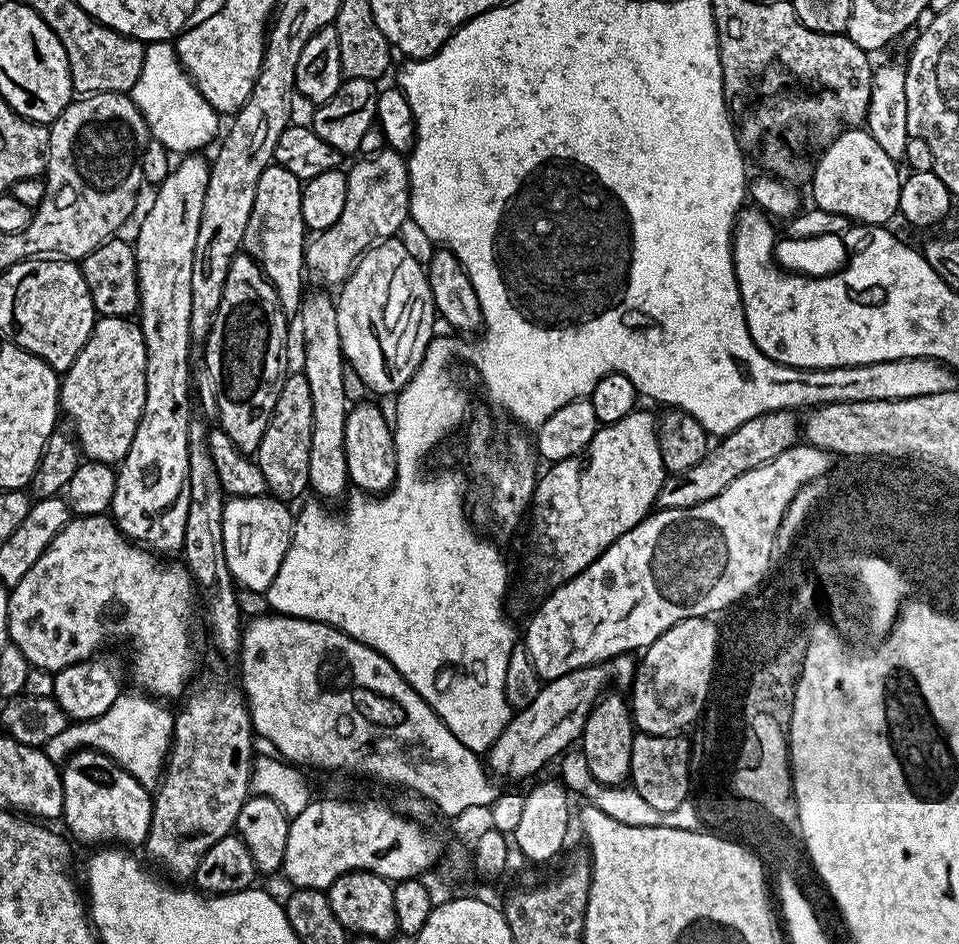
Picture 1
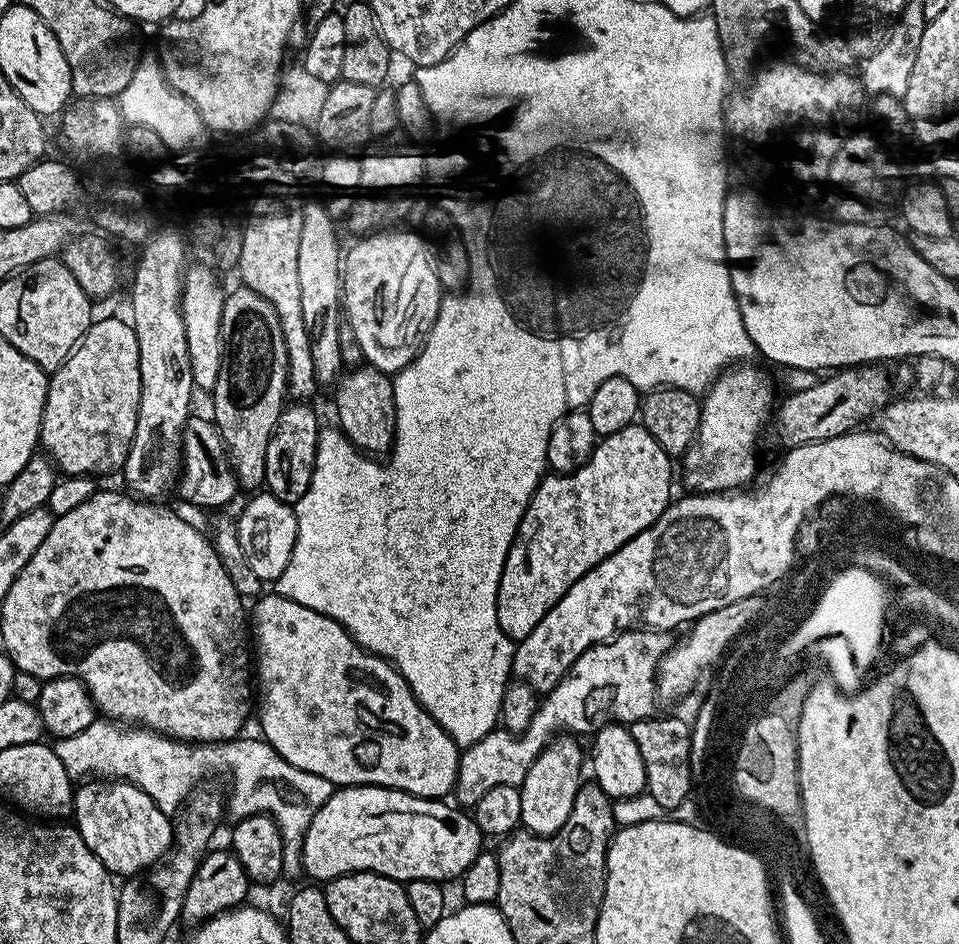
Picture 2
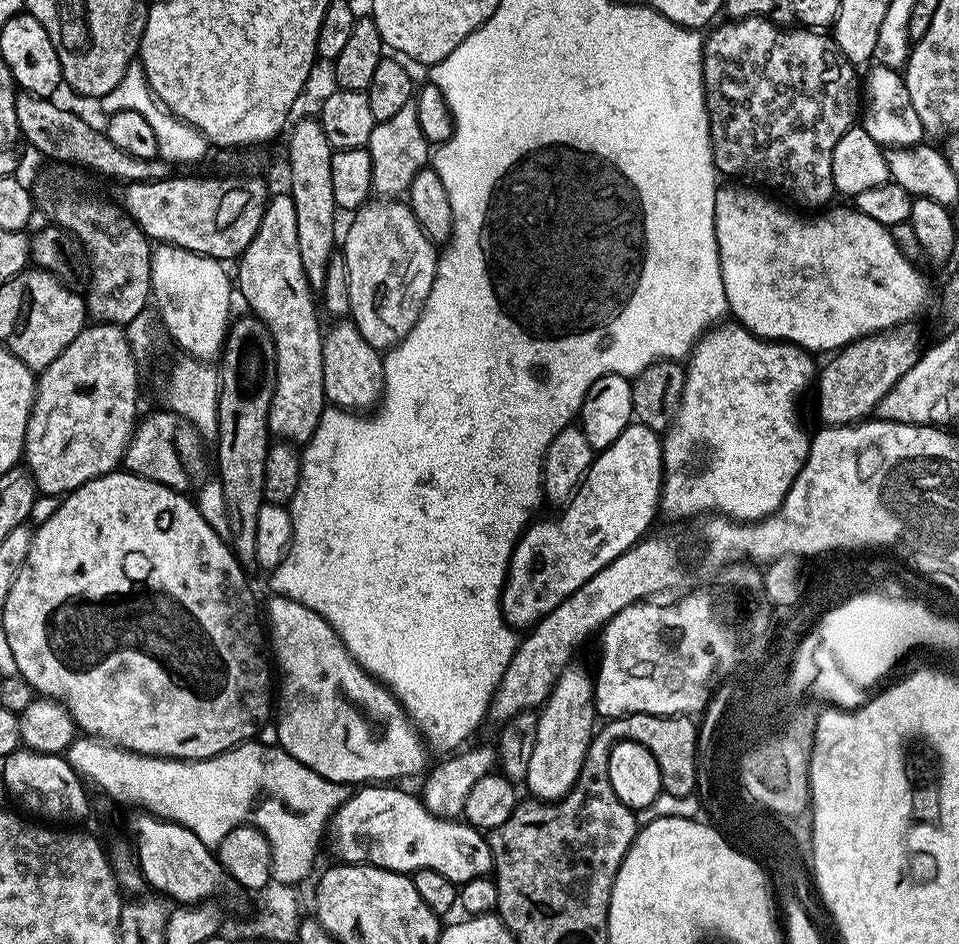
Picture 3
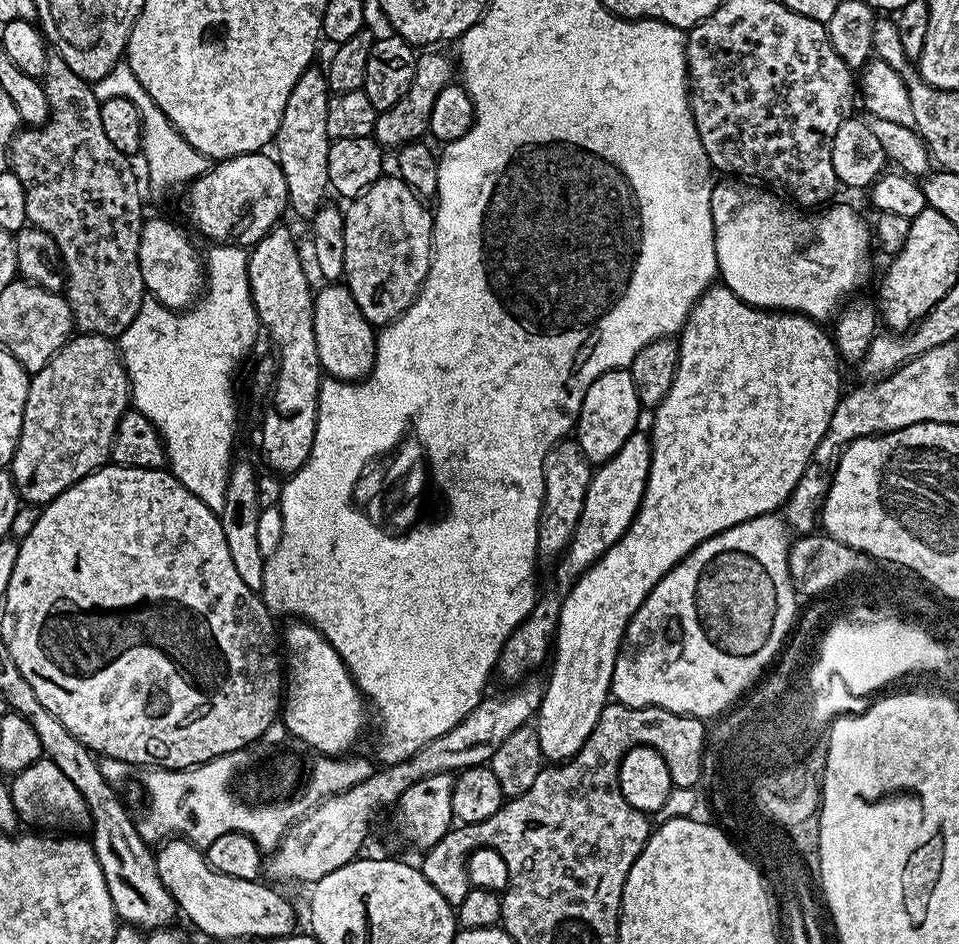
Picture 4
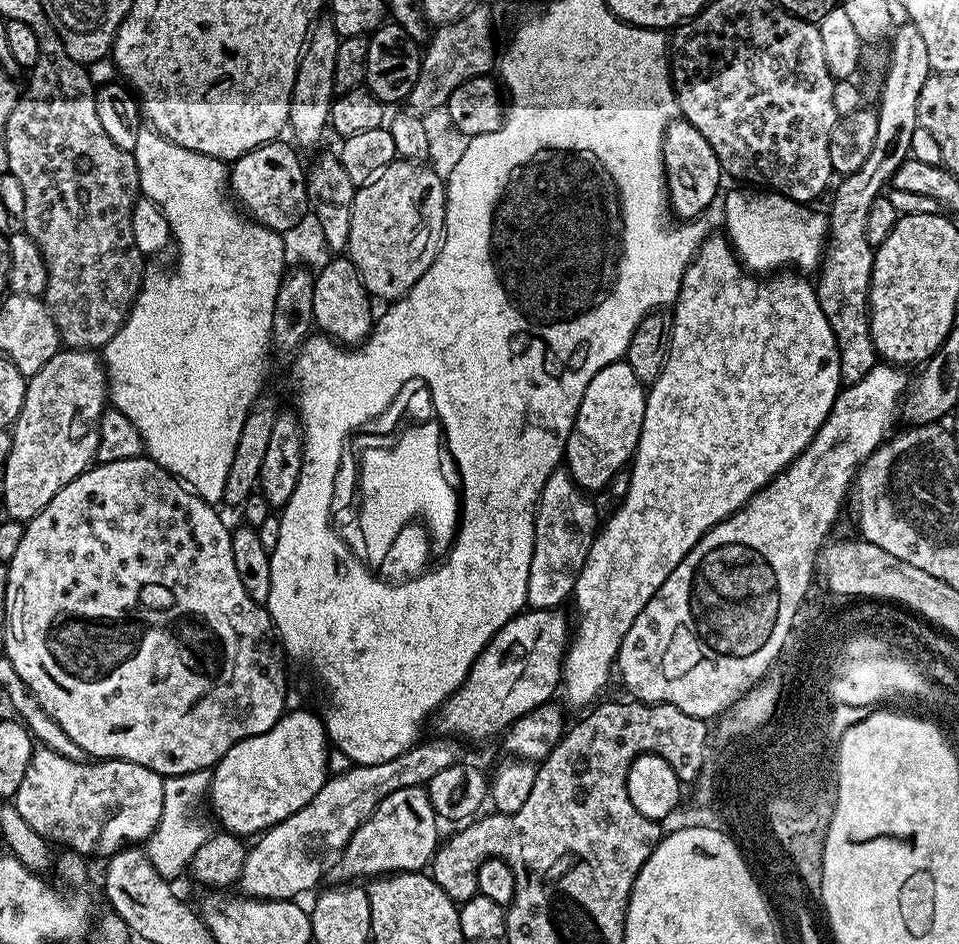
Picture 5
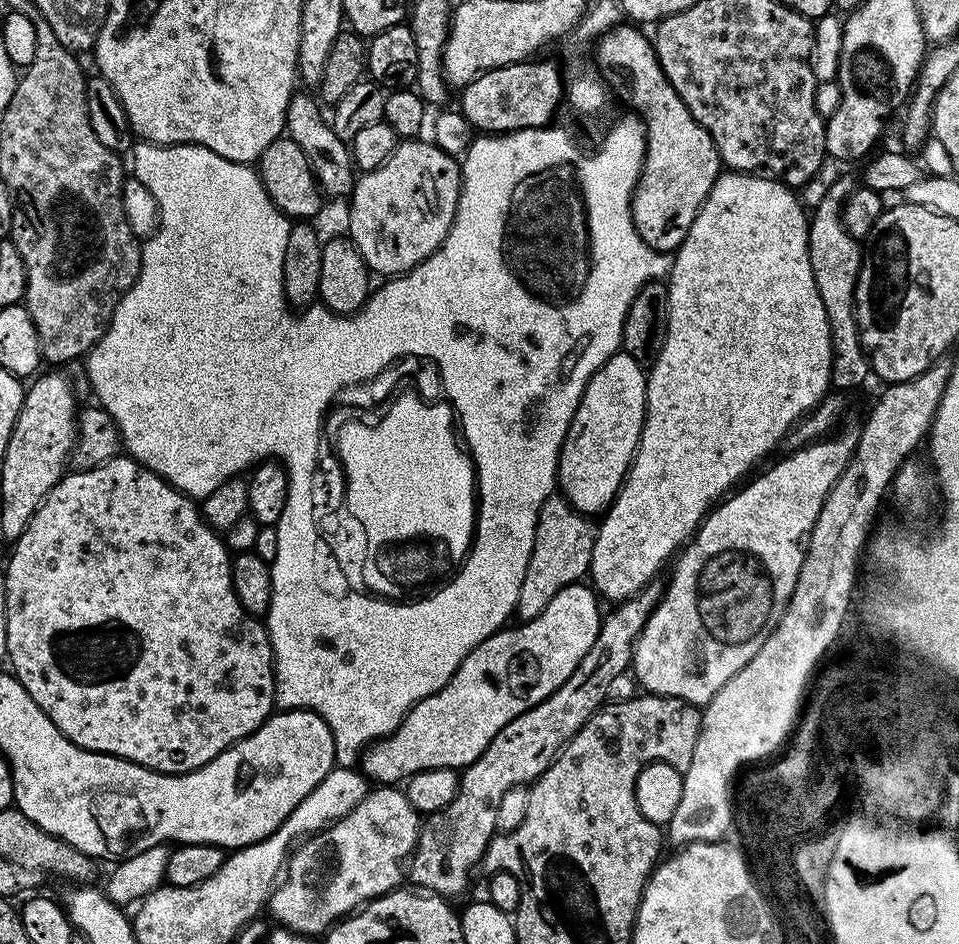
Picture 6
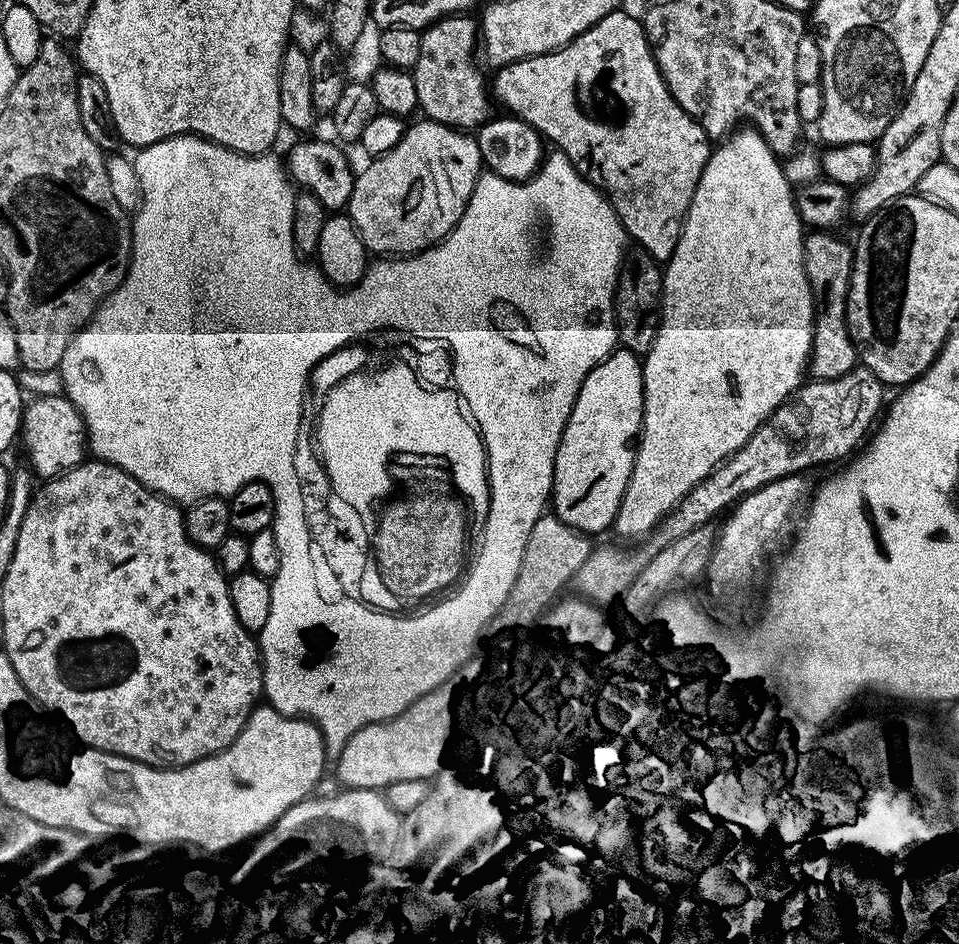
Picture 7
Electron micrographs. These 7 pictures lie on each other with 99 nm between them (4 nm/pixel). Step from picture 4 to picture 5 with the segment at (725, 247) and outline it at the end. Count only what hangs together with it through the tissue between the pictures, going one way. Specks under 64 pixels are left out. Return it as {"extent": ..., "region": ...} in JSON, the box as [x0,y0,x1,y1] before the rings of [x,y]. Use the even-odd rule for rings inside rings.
{"extent":[724,190,830,274],"region":[[[744,190],[748,192],[732,192],[724,200],[724,224],[728,229],[726,229],[726,235],[740,261],[745,268],[751,270],[756,274],[772,274],[777,270],[783,269],[785,266],[795,266],[800,270],[808,270],[804,268],[812,268],[812,270],[819,269],[825,255],[826,255],[826,241],[830,236],[830,220],[827,215],[824,216],[820,212],[815,212],[815,207],[805,206],[803,204],[797,204],[795,200],[788,199],[787,196],[783,196],[780,192],[774,192],[771,190]]]}

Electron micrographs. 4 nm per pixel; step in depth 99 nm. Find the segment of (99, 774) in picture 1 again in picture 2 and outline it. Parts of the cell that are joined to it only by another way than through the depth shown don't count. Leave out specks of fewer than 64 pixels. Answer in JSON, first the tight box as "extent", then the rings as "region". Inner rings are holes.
{"extent":[72,778,174,878],"region":[[[96,778],[81,783],[75,789],[72,806],[74,826],[82,834],[82,842],[117,877],[131,878],[160,863],[174,846],[174,824],[169,813],[163,812],[137,784],[119,778]]]}

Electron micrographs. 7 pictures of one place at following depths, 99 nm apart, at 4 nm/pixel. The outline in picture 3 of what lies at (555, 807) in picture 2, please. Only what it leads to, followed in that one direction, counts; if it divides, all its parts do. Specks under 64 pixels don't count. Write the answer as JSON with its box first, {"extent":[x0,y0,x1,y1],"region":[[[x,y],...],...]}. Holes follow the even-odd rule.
{"extent":[526,666,598,802],"region":[[[569,666],[565,668],[556,685],[552,687],[552,692],[548,695],[548,701],[538,712],[538,738],[534,742],[534,754],[530,754],[530,770],[528,771],[526,787],[532,791],[529,793],[541,802],[560,800],[574,786],[574,782],[582,770],[582,762],[588,753],[588,746],[592,741],[594,729],[598,724],[593,673],[591,671],[587,672],[584,668],[576,667]]]}

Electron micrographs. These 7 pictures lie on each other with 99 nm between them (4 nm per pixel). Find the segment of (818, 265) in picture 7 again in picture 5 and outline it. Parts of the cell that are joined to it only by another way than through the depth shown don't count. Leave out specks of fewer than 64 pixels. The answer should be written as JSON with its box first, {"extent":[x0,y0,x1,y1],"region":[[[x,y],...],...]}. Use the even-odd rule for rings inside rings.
{"extent":[814,22,933,386],"region":[[[910,22],[901,23],[892,32],[890,44],[892,53],[888,56],[888,73],[880,88],[880,108],[875,109],[878,138],[874,138],[874,150],[870,150],[870,158],[862,162],[860,169],[843,177],[840,185],[835,185],[836,197],[832,200],[830,211],[830,247],[818,269],[820,277],[814,280],[822,314],[826,314],[830,330],[834,330],[840,382],[844,386],[862,382],[862,378],[866,378],[866,374],[870,374],[878,362],[868,317],[868,295],[876,253],[866,236],[866,218],[870,214],[870,206],[874,206],[876,197],[885,191],[898,166],[909,159],[911,152],[908,151],[918,133],[918,94],[922,94],[922,86],[929,84],[933,75],[930,54],[926,54],[926,41],[918,26]]]}

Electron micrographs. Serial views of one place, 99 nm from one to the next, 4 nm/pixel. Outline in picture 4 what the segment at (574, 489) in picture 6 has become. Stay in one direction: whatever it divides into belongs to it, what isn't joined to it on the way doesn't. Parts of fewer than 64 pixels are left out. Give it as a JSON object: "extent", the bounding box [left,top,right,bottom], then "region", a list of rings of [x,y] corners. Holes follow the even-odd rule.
{"extent":[574,370,642,465],"region":[[[628,370],[604,372],[586,390],[586,398],[580,407],[580,418],[574,429],[574,439],[582,454],[593,465],[604,464],[637,431],[642,405],[634,390],[632,373]]]}

